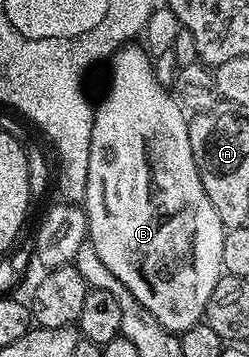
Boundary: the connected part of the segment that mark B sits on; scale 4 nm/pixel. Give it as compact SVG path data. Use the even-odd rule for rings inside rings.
M141 43L123 44L113 56L109 57L110 85L106 88L106 97L97 101L92 124L92 154L88 156L88 186L84 207L86 221L90 227L88 244L100 254L100 262L116 274L116 278L130 291L132 298L144 306L170 332L183 334L189 328L203 323L208 306L208 298L212 298L212 290L216 290L216 282L221 280L224 273L222 259L224 258L224 238L227 229L220 222L220 214L216 214L216 206L212 206L212 198L204 190L204 182L200 182L200 174L196 170L196 162L192 158L192 142L188 142L188 116L181 103L172 95L171 89L158 81L154 73L151 57Z

